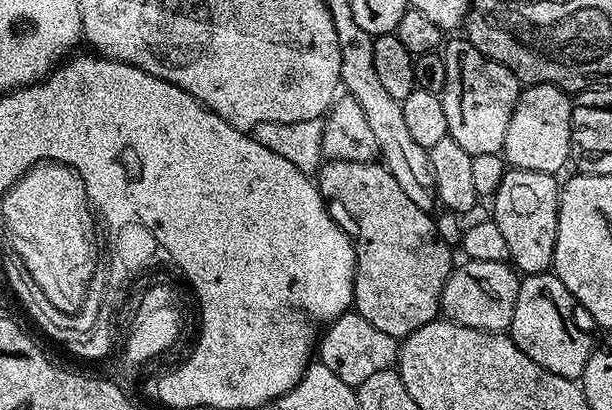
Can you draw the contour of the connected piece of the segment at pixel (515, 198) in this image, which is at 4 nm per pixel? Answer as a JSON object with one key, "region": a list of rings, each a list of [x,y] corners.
{"region":[[[521,167],[505,170],[502,185],[498,185],[496,194],[491,196],[491,220],[498,225],[506,241],[508,259],[517,272],[524,275],[543,275],[551,268],[554,261],[554,245],[558,237],[558,205],[560,204],[561,184],[556,183],[555,174],[547,175],[541,171],[531,171]]]}

